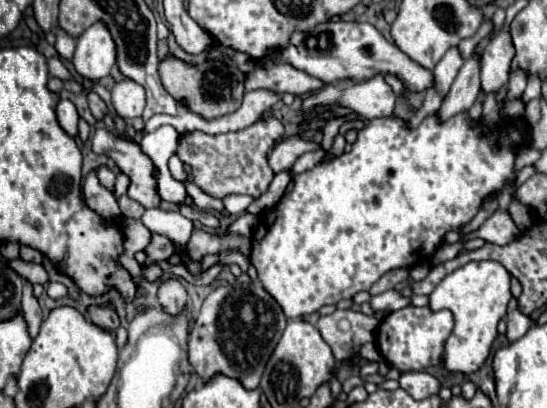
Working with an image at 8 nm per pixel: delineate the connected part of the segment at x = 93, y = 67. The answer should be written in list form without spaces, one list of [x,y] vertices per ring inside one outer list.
[[[97,22],[77,38],[73,66],[77,74],[87,80],[101,80],[109,76],[115,64],[115,44],[107,28]]]

